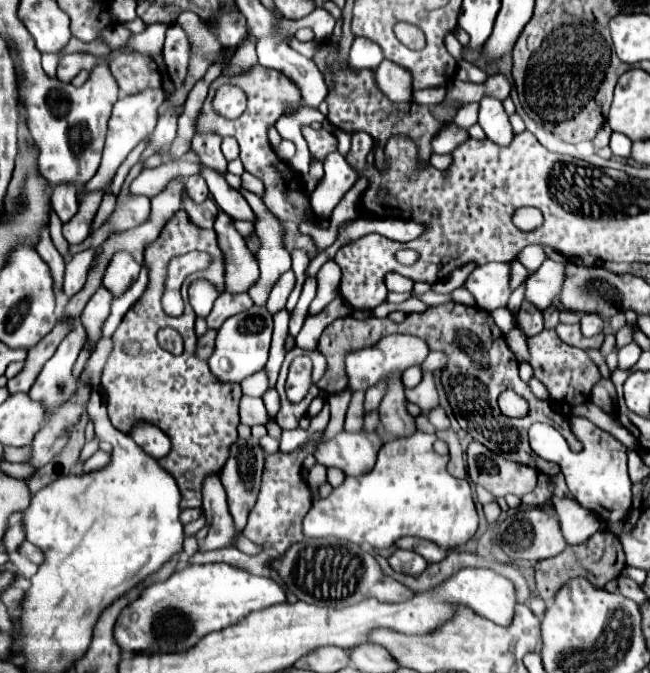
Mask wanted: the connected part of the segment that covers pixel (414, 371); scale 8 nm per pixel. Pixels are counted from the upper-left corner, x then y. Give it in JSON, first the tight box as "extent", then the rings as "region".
{"extent":[403,365,421,387],"region":[[[419,365],[403,371],[403,385],[405,387],[415,387],[419,381],[421,381],[421,367]]]}

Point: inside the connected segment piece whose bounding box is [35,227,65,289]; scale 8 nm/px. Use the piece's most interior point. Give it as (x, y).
(45, 248)

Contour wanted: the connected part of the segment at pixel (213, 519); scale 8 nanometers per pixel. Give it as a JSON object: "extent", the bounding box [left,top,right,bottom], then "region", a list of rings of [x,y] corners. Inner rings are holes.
{"extent":[201,477,235,551],"region":[[[219,477],[207,479],[207,483],[203,483],[203,511],[209,533],[201,545],[201,551],[215,551],[221,547],[229,547],[231,539],[235,537],[235,525],[231,521],[225,491],[223,485],[219,483]]]}

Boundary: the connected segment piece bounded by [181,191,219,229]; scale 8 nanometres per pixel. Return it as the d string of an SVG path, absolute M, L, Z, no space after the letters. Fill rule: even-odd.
M183 191L183 195L181 195L181 211L185 211L187 213L187 217L189 217L189 221L191 223L195 223L197 227L201 227L201 229L211 229L213 227L213 223L215 223L215 217L217 217L217 213L219 213L219 209L217 209L217 205L215 205L215 201L213 199L205 199L203 203L195 203L189 195L185 195L185 191Z

